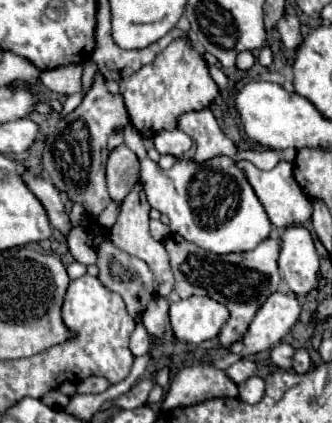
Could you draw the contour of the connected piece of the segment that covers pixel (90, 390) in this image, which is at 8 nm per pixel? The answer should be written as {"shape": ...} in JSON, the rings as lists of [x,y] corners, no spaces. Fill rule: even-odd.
{"shape":[[[90,376],[86,380],[82,380],[76,388],[78,388],[78,394],[100,394],[104,390],[108,390],[112,384],[106,380],[106,378],[100,378],[100,376]]]}

